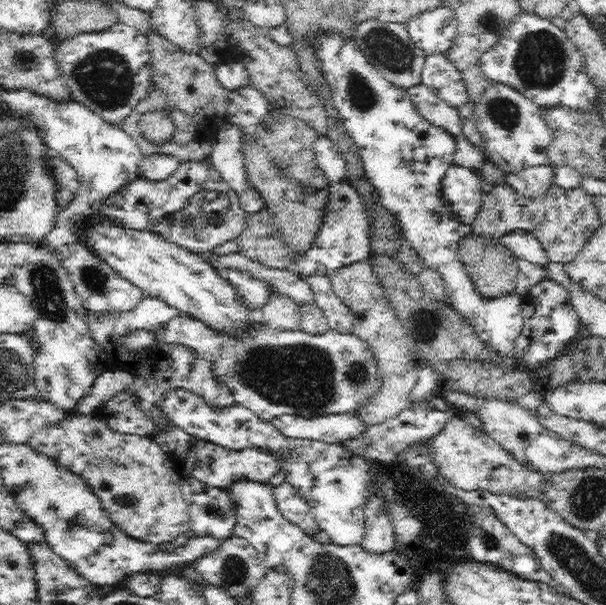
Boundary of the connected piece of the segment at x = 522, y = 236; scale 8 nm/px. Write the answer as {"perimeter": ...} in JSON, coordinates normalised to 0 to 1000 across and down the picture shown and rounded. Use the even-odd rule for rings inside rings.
{"perimeter":[[[853,380],[822,400],[845,415],[848,421],[858,423],[888,440],[901,440],[906,433],[891,398],[876,385]]]}

